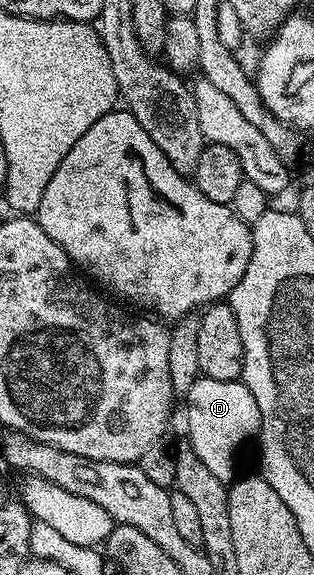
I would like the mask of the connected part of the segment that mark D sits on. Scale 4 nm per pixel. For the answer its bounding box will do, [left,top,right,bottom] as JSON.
[184,376,262,481]

